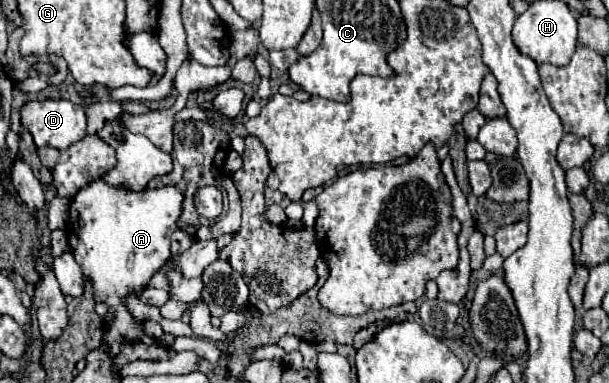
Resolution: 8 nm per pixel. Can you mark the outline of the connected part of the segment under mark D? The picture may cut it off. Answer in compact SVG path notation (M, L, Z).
M64 99L28 101L22 107L22 127L32 133L38 147L62 151L86 135L86 113Z

